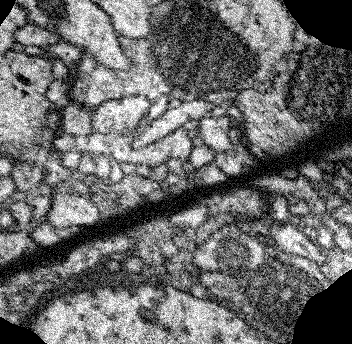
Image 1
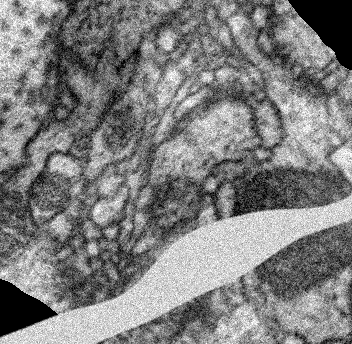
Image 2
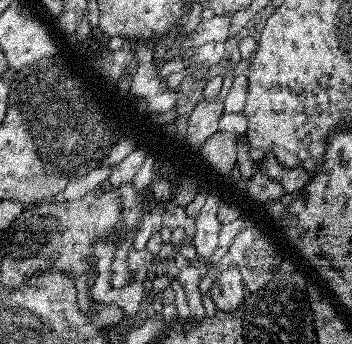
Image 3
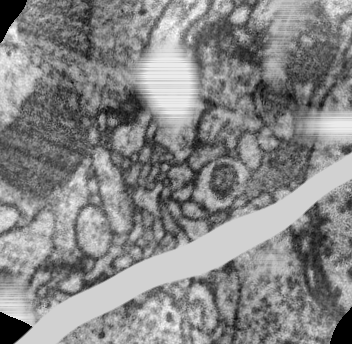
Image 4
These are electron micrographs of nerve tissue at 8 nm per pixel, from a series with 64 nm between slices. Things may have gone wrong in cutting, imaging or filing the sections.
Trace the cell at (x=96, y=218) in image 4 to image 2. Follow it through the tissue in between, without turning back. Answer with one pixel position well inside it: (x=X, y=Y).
(x=267, y=118)

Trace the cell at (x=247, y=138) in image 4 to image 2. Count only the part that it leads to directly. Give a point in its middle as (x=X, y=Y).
(x=113, y=183)

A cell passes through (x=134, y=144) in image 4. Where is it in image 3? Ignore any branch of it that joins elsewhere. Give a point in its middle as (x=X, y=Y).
(x=125, y=170)

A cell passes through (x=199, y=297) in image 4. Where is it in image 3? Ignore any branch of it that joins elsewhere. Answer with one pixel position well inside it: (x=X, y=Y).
(x=204, y=118)

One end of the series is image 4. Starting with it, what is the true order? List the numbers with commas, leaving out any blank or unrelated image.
4, 1, 3, 2

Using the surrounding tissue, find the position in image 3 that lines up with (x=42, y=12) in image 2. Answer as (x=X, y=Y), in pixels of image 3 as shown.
(x=351, y=154)

